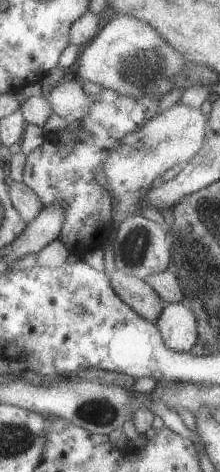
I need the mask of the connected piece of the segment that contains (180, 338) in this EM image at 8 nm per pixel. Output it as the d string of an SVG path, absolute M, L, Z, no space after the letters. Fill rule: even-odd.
M185 303L168 304L158 323L167 345L178 352L190 352L203 339L197 314Z

